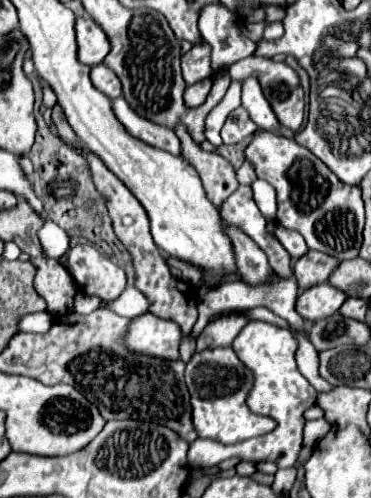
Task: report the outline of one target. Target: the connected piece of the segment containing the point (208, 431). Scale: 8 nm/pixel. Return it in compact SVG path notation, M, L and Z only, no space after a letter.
M214 348L196 352L192 360L186 364L186 384L192 404L192 424L200 438L212 438L212 440L224 438L218 442L238 444L248 438L268 434L276 426L272 418L264 418L248 410L246 394L252 386L252 374L238 360L232 348Z

